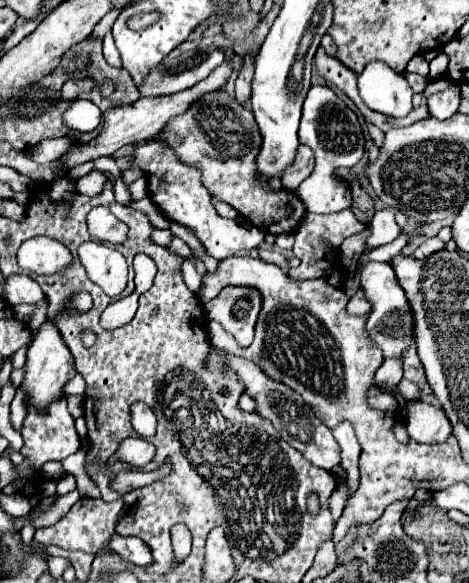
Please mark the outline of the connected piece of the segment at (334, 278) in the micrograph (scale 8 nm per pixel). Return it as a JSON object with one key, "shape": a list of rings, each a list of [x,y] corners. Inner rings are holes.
{"shape":[[[349,209],[331,213],[331,215],[307,213],[295,233],[295,245],[293,245],[293,255],[301,259],[301,265],[297,269],[287,271],[289,279],[305,281],[305,279],[317,279],[317,277],[327,279],[329,277],[329,283],[333,287],[341,289],[347,279],[347,271],[343,271],[343,265],[339,263],[339,247],[347,237],[351,237],[355,233],[363,233],[363,229],[367,229],[367,223],[357,221]]]}

